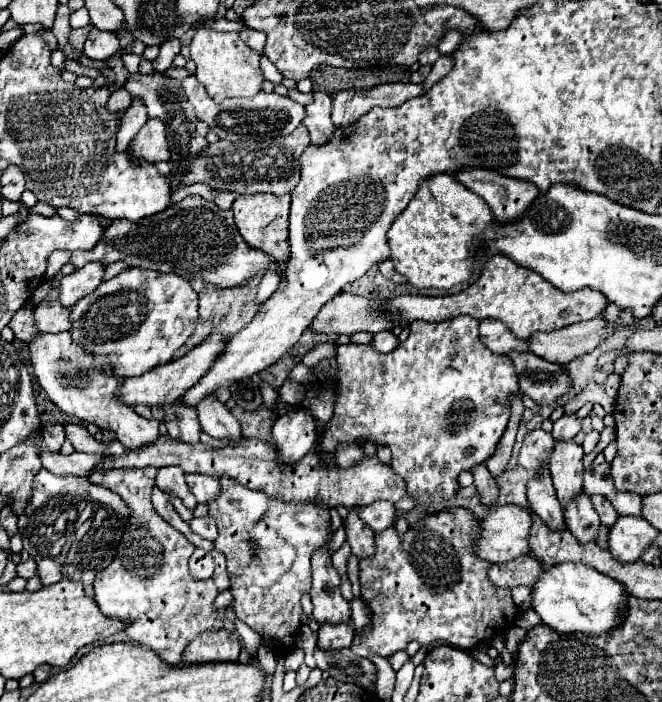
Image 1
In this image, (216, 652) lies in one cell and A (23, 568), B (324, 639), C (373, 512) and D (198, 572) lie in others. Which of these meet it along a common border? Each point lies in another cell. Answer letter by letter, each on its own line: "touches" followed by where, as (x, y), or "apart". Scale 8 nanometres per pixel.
A: apart
B: apart
C: apart
D: apart

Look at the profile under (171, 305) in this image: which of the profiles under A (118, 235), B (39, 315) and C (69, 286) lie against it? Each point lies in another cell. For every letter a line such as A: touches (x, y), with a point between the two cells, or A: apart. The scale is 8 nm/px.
A: touches (161, 271)
B: touches (69, 320)
C: touches (88, 294)

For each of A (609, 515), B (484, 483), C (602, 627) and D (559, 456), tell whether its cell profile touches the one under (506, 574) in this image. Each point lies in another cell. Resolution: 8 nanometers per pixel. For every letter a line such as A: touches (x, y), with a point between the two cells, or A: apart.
A: apart
B: apart
C: touches (539, 579)
D: apart

